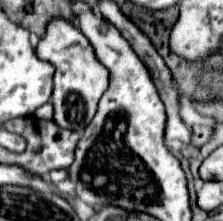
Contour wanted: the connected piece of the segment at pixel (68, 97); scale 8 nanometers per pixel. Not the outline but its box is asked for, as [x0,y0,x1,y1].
[36,17,108,131]

